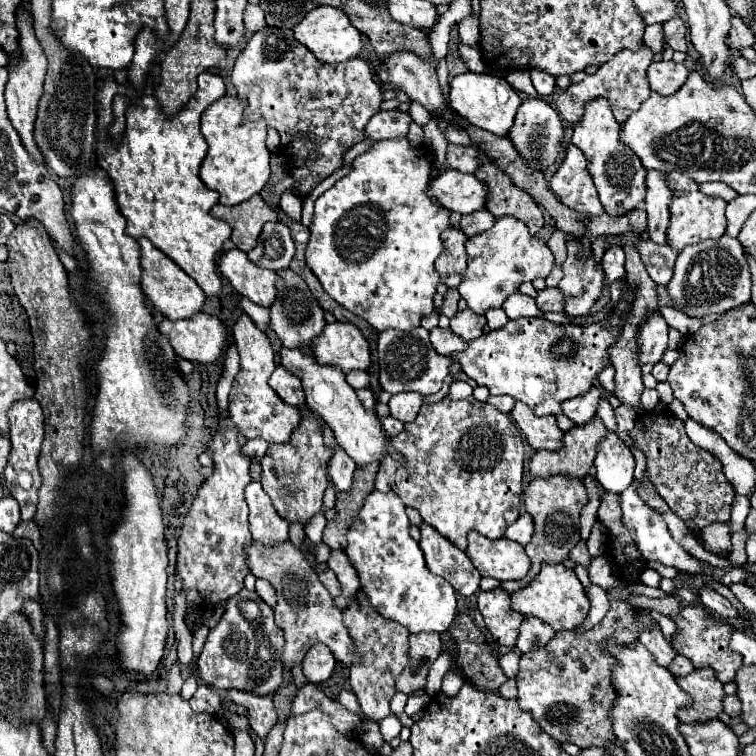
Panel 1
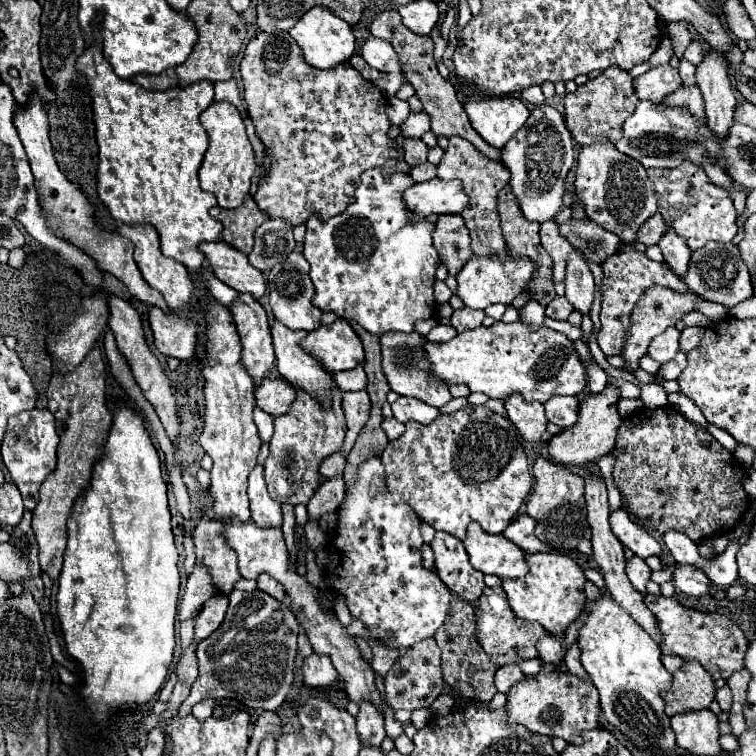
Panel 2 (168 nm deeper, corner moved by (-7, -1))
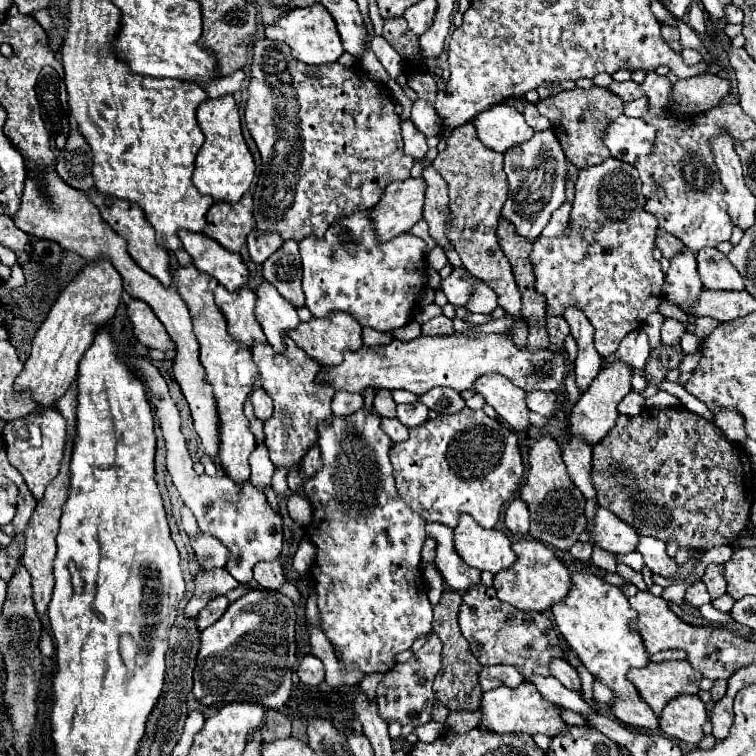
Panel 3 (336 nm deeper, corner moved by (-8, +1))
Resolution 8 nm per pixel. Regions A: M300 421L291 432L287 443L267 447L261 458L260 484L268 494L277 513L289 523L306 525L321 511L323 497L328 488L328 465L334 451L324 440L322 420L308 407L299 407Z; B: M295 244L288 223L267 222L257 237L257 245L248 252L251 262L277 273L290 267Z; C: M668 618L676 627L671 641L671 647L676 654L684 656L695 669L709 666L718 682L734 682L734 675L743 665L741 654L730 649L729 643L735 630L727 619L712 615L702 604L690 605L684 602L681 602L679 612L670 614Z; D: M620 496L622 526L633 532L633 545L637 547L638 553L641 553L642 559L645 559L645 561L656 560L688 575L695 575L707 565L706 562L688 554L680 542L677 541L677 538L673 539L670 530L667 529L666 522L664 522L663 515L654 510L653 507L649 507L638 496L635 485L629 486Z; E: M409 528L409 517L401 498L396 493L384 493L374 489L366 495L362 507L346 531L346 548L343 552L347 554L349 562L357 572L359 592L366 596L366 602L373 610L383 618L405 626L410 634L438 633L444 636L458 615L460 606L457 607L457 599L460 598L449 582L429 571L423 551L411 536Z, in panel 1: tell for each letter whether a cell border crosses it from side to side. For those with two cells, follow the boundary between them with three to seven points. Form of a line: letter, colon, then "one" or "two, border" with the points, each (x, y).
A: one
B: one
C: one
D: one
E: one

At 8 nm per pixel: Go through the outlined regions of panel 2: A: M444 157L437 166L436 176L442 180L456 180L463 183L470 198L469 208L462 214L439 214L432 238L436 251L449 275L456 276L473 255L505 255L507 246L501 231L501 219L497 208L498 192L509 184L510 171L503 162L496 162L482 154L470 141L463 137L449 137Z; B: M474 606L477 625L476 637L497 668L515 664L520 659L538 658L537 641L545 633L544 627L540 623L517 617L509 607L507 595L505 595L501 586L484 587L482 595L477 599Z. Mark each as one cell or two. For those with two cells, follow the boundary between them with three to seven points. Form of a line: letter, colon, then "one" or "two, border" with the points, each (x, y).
A: two, border (462, 214), (461, 217), (465, 223), (473, 253)
B: one

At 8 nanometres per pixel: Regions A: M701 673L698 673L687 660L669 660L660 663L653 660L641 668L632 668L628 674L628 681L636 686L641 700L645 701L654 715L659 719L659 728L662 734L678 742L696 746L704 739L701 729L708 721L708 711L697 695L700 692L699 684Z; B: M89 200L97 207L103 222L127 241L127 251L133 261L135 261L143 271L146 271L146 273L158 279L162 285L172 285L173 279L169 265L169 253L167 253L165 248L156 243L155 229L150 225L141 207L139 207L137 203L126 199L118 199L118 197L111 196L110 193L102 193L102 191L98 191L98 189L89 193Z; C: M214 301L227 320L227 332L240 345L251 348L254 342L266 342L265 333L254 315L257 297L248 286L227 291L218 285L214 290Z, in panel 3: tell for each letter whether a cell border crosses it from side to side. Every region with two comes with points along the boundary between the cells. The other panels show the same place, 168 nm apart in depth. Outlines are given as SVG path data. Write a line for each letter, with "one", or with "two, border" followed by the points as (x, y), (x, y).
A: two, border (696, 695), (682, 693), (675, 696), (662, 709), (658, 718)
B: one
C: one

